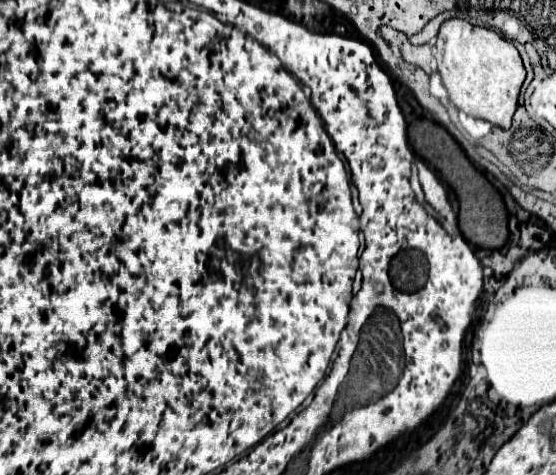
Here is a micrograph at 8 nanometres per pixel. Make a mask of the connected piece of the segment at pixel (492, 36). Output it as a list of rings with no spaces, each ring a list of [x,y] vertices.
[[[449,18],[439,28],[435,60],[439,62],[437,68],[443,78],[443,86],[449,92],[449,100],[459,110],[501,128],[511,126],[519,88],[525,80],[525,68],[517,48],[509,40],[489,28],[477,28],[461,18]]]

